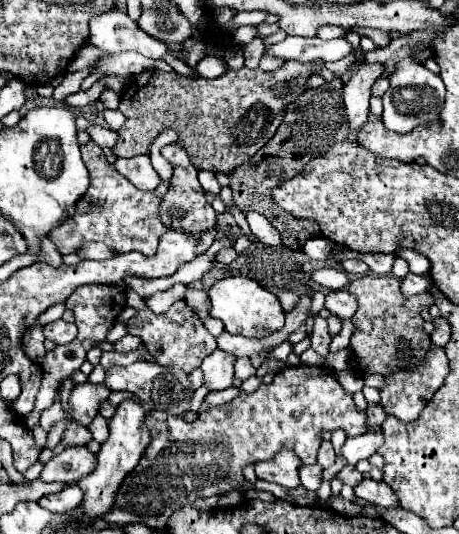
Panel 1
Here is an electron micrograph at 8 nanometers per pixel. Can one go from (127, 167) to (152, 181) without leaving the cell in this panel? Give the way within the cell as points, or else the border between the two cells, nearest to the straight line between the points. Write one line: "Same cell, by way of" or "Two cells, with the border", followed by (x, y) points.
Same cell, by way of (139, 178)

